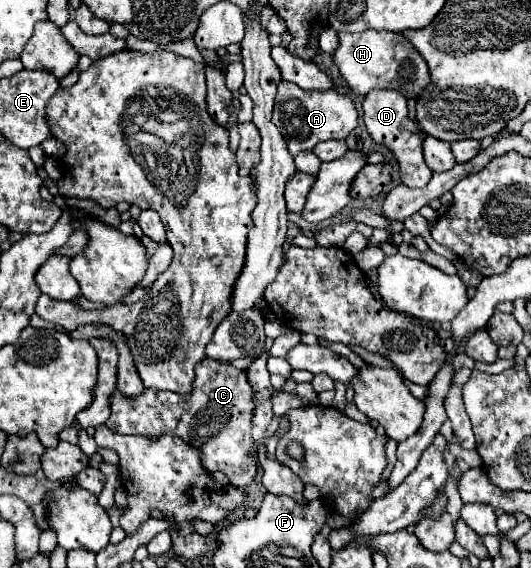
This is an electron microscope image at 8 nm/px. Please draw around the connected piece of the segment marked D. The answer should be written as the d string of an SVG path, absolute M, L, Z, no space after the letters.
M373 89L371 93L365 95L363 111L365 111L365 117L363 117L365 127L367 127L369 135L373 137L373 141L387 145L393 151L393 155L397 157L399 167L401 167L401 181L407 187L425 187L431 181L433 173L423 161L421 143L423 143L425 135L407 117L407 99L395 89Z

